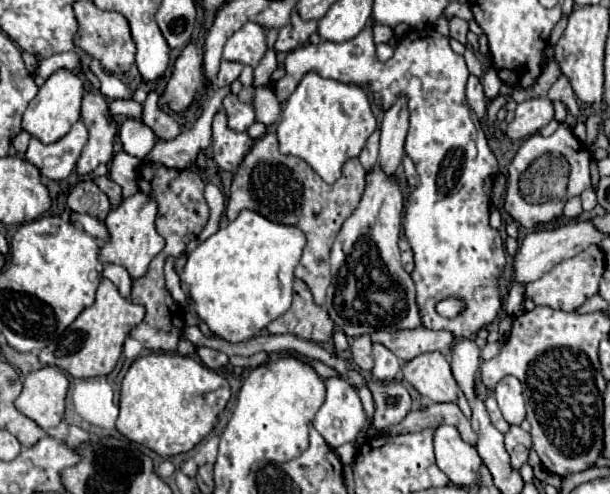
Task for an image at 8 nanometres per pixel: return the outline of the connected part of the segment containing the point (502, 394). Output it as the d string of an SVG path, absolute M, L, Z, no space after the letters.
M505 377L495 387L495 399L507 423L519 425L525 419L525 401L517 377Z

